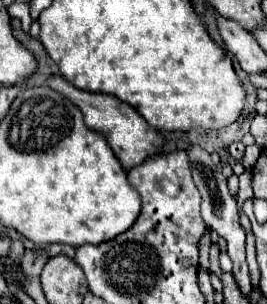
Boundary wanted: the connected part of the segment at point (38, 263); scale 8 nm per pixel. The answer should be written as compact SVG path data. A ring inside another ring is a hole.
M26 249L24 257L22 257L22 263L20 263L20 269L22 269L26 275L30 275L30 277L40 277L44 263L46 263L46 261L44 261L42 257L36 257L30 249Z

